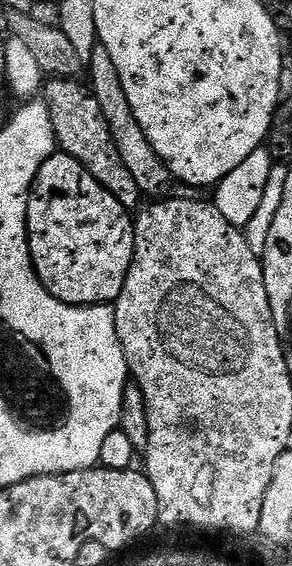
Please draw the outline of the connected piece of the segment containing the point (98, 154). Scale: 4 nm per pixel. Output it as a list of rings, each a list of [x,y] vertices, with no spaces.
[[[54,77],[44,82],[43,100],[47,103],[47,111],[51,111],[51,127],[55,127],[58,150],[79,162],[103,188],[119,199],[119,203],[123,203],[125,209],[136,210],[143,201],[139,183],[135,183],[131,171],[127,171],[119,147],[115,147],[111,139],[111,127],[107,127],[107,119],[103,119],[99,99],[95,99],[88,84],[81,83],[72,77]]]

